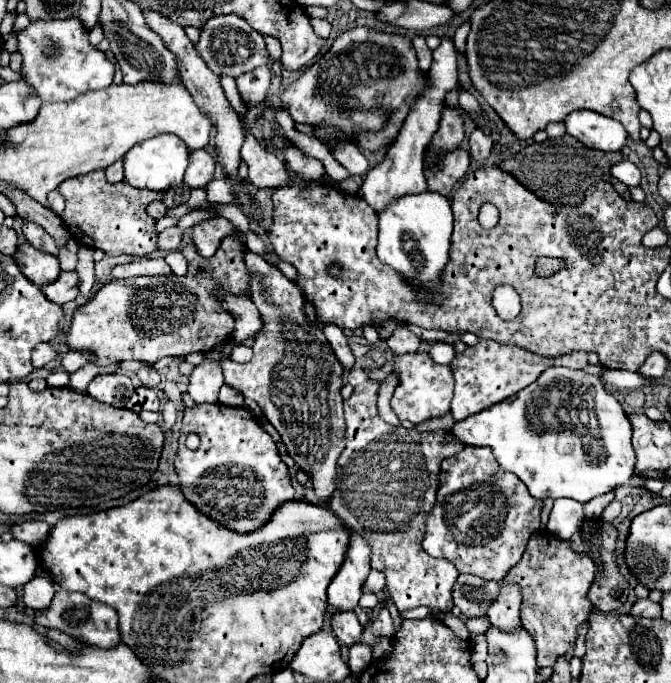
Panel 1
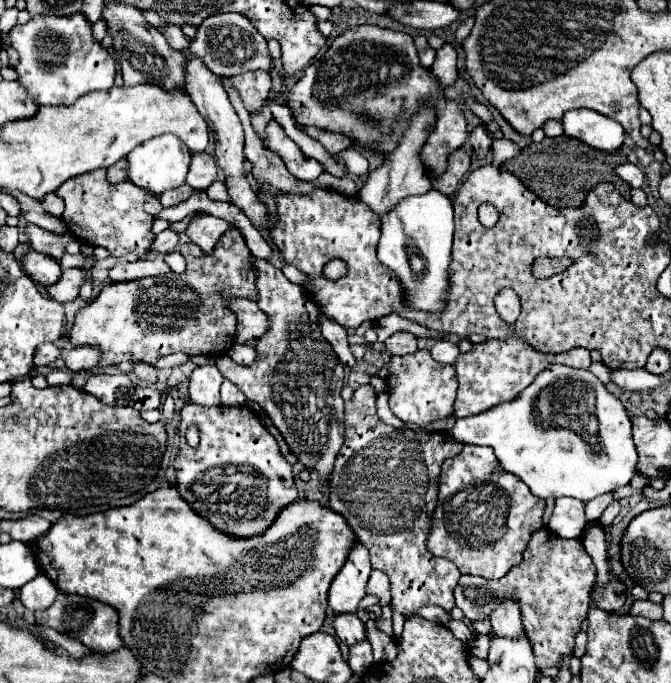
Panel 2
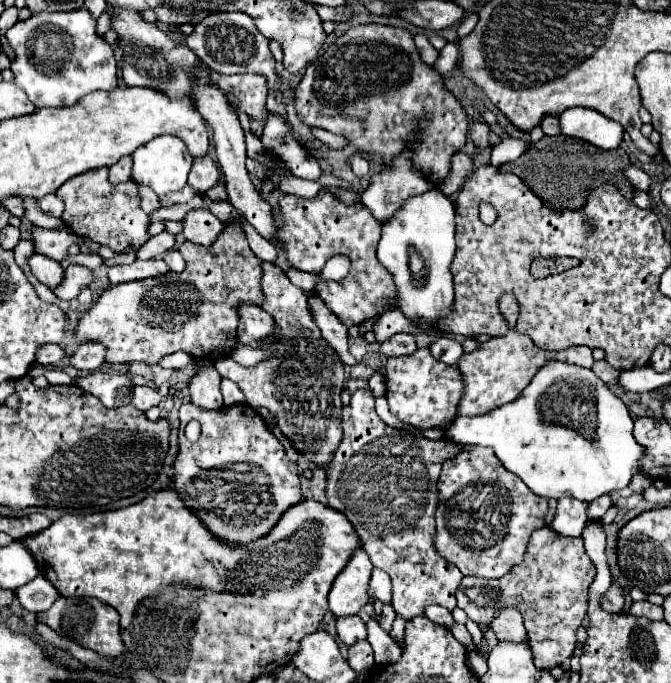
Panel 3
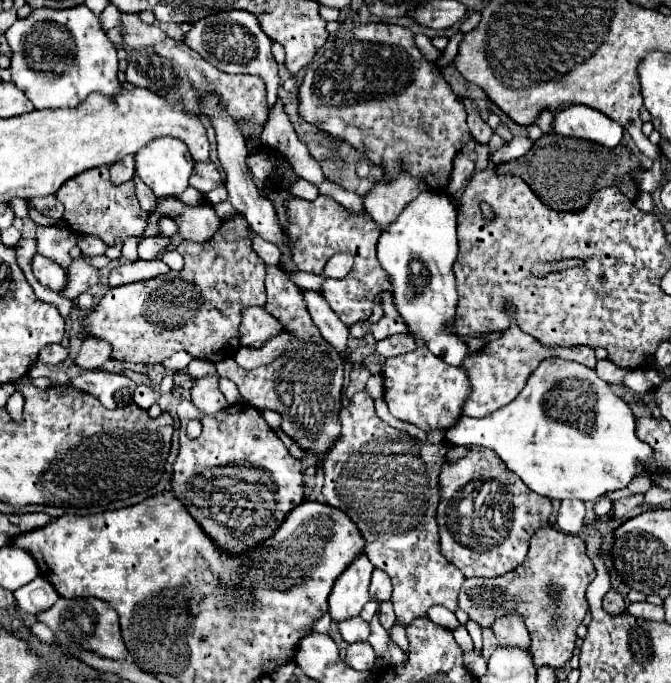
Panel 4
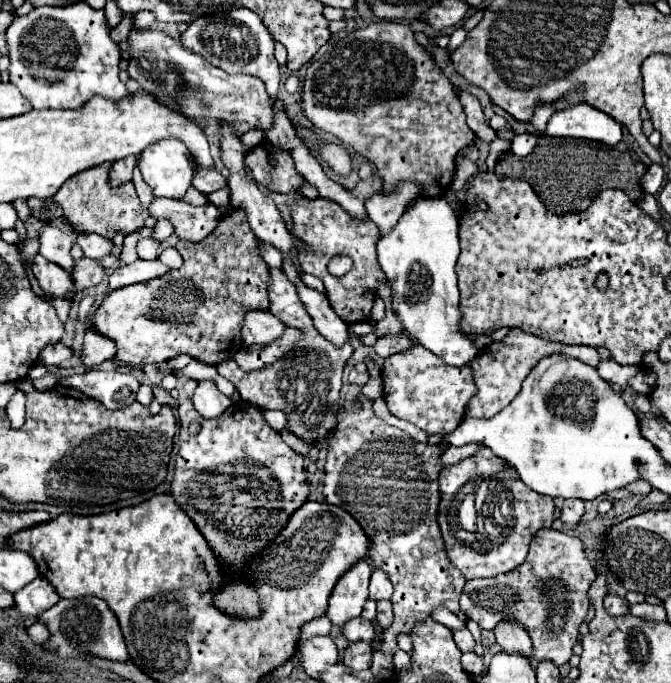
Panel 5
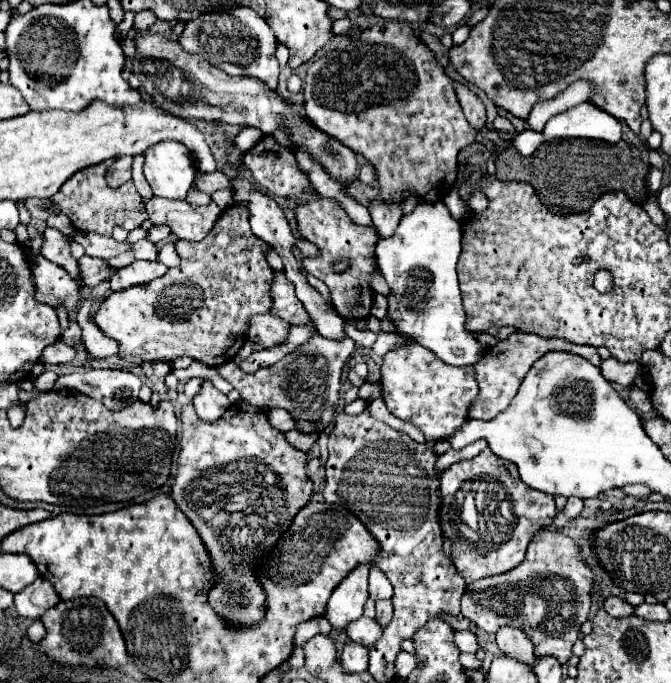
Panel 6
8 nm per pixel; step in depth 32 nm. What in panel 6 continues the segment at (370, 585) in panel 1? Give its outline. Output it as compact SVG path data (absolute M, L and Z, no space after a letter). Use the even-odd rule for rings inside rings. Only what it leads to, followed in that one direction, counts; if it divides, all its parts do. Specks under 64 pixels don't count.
M380 568L370 570L370 598L372 600L386 600L392 598L392 584L386 580L384 572Z

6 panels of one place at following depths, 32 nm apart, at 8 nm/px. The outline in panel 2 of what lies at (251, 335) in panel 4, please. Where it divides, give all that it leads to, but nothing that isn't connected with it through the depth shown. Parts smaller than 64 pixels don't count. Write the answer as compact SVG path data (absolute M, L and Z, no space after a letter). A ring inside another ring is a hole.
M230 300L228 308L236 312L236 342L246 344L248 340L260 338L268 330L268 316L260 312L256 302L252 300Z

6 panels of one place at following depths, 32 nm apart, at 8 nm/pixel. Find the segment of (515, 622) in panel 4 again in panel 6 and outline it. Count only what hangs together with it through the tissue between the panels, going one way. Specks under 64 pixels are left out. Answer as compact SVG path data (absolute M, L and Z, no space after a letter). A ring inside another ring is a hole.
M512 626L500 628L500 632L496 632L496 642L498 642L502 654L518 658L518 660L526 662L528 666L534 664L534 660L536 660L534 644L520 628L512 628Z

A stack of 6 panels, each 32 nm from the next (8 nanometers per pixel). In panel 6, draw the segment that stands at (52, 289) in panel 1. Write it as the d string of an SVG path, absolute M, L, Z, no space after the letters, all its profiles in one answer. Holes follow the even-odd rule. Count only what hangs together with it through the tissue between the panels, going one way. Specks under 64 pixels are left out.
M82 256L78 264L80 264L80 286L84 288L92 288L110 276L110 268L102 258Z

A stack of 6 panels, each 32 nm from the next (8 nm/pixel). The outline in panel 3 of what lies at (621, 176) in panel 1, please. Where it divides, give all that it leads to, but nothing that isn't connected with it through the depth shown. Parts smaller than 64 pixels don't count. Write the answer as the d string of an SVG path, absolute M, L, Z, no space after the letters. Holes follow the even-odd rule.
M632 164L626 166L626 168L622 168L622 176L626 180L630 180L636 190L648 190L650 188L650 182L652 182L650 176L644 170L640 170L638 166L632 166Z

